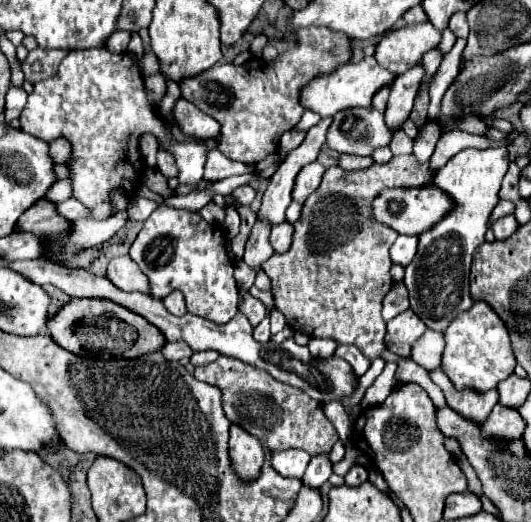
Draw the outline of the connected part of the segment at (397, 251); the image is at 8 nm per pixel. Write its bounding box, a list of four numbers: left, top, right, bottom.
[390,236,418,266]

